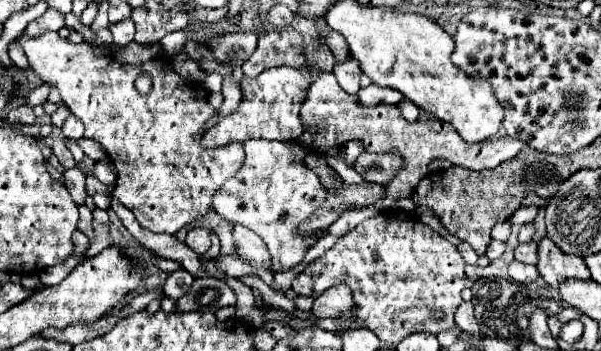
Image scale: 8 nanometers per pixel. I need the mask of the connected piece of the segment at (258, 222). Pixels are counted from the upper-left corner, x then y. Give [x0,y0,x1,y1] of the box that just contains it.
[211,140,327,274]

